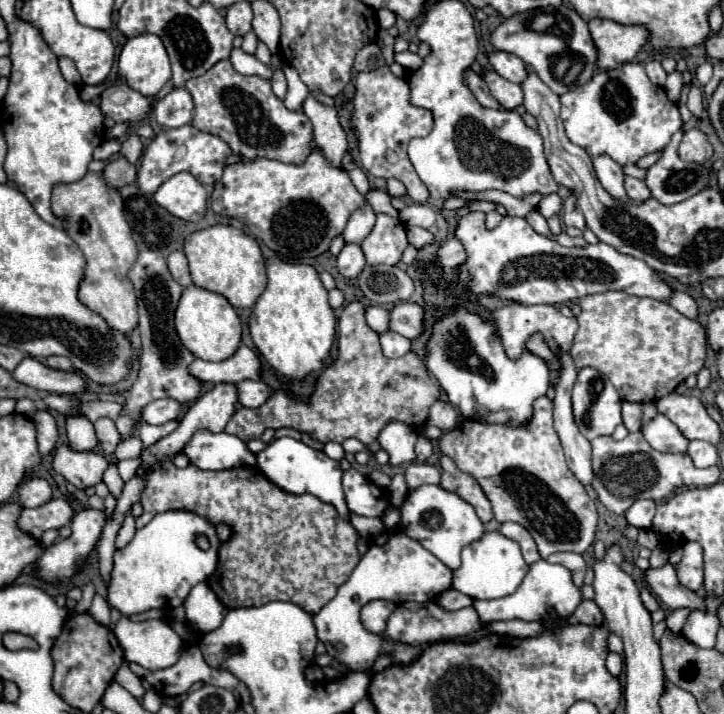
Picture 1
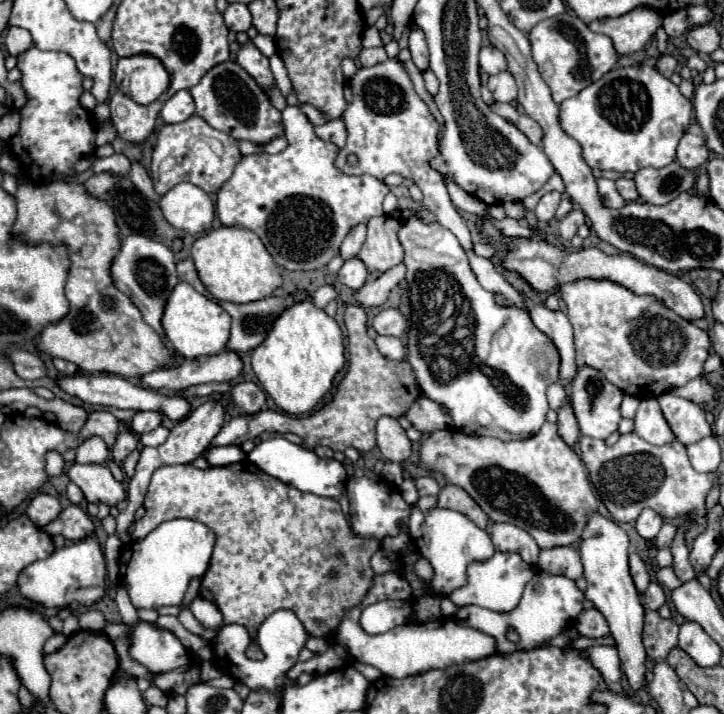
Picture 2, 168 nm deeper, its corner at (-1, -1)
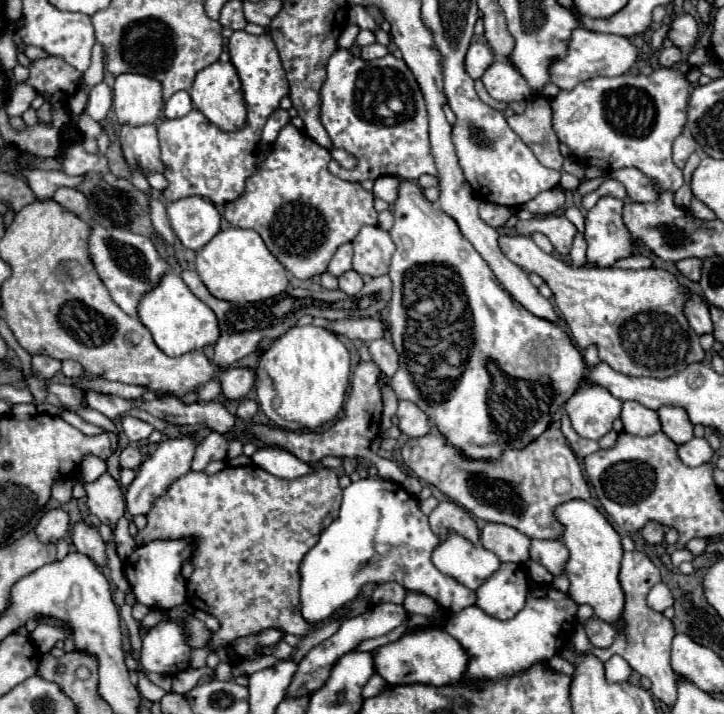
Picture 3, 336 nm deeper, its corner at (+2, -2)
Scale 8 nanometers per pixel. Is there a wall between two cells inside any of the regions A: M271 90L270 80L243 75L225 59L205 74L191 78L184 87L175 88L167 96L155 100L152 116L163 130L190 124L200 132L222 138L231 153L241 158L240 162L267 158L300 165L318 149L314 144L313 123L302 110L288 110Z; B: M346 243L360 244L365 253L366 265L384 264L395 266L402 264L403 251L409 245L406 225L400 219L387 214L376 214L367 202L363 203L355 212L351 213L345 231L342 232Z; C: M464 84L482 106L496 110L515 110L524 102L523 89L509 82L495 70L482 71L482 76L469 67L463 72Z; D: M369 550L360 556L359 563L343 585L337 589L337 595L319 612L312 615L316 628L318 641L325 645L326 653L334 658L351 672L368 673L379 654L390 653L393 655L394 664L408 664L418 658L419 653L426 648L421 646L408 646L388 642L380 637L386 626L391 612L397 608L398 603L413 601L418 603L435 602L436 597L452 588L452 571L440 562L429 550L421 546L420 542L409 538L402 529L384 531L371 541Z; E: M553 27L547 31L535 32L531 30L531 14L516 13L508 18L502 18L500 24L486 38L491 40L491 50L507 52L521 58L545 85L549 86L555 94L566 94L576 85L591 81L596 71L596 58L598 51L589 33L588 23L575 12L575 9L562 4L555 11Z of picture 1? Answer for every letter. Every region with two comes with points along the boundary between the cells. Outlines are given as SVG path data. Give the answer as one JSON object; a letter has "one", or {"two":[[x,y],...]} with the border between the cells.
{"A":{"two":[[184,86],[193,102],[193,115],[190,123]]},"B":{"two":[[377,214],[374,225],[360,244]]},"C":{"two":[[482,76],[490,94],[502,108]]},"D":{"two":[[396,604],[392,600],[376,598],[360,609],[362,625],[379,635]]},"E":"one"}

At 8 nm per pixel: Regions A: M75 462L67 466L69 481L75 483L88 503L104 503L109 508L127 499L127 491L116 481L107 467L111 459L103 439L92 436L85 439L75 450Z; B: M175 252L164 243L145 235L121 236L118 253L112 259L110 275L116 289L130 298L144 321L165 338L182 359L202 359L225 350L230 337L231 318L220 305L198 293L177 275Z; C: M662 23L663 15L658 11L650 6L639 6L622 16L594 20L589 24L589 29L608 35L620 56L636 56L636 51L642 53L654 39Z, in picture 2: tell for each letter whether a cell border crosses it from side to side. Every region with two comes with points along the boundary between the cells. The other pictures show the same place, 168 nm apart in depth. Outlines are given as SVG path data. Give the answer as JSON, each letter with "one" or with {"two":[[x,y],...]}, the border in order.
{"A":{"two":[[75,462],[91,463],[106,464]]},"B":{"two":[[179,280],[169,291],[163,306],[160,321],[164,336]]},"C":"one"}

